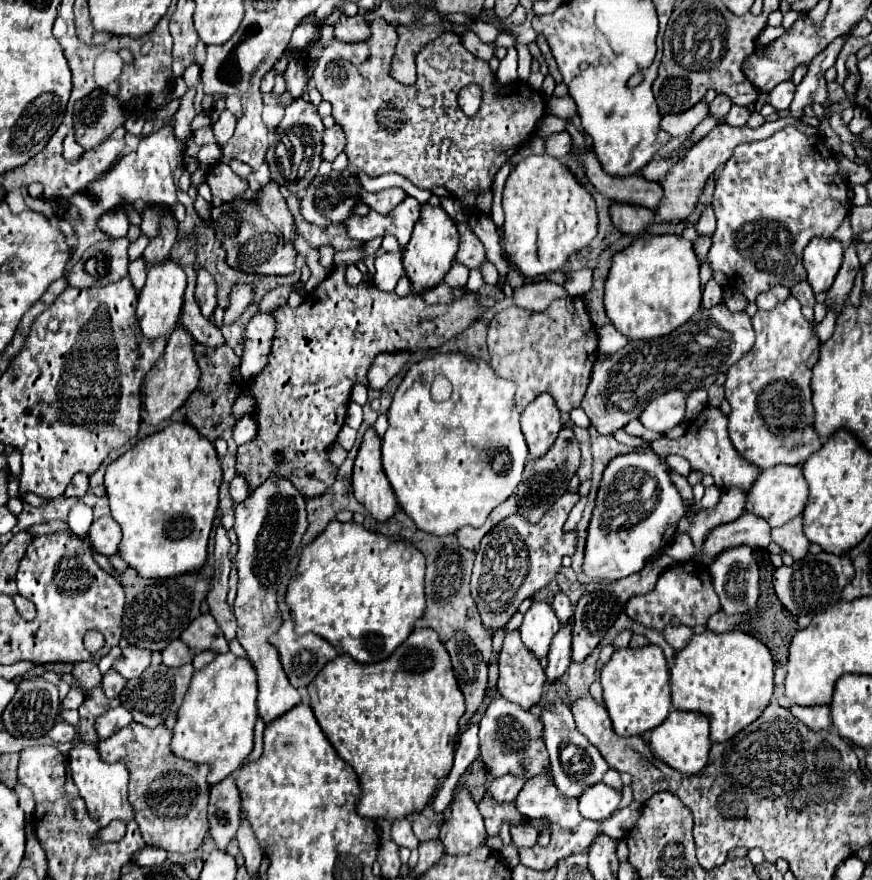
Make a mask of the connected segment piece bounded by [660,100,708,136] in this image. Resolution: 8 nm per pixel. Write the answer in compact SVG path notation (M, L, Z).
M700 100L696 106L692 106L690 110L682 112L682 114L668 114L662 118L660 126L670 132L672 136L686 136L690 134L704 118L708 116L708 104L706 100Z

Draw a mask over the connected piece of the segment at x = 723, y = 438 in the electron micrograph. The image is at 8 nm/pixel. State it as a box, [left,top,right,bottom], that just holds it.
[652,406,760,492]

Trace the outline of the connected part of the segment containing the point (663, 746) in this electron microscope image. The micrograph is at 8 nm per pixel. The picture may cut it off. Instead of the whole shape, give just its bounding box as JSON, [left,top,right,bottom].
[650,710,712,774]

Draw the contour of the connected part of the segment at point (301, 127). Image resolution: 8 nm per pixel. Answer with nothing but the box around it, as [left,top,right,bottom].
[266,98,324,184]

